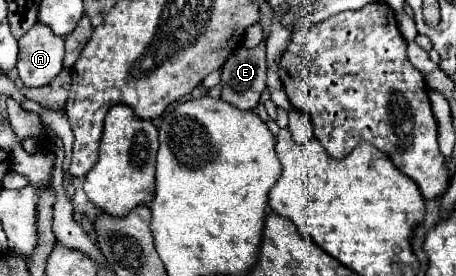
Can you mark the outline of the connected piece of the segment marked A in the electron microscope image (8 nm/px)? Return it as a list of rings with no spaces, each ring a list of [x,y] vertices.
[[[36,22],[18,40],[18,74],[26,86],[46,86],[62,70],[64,38]]]

